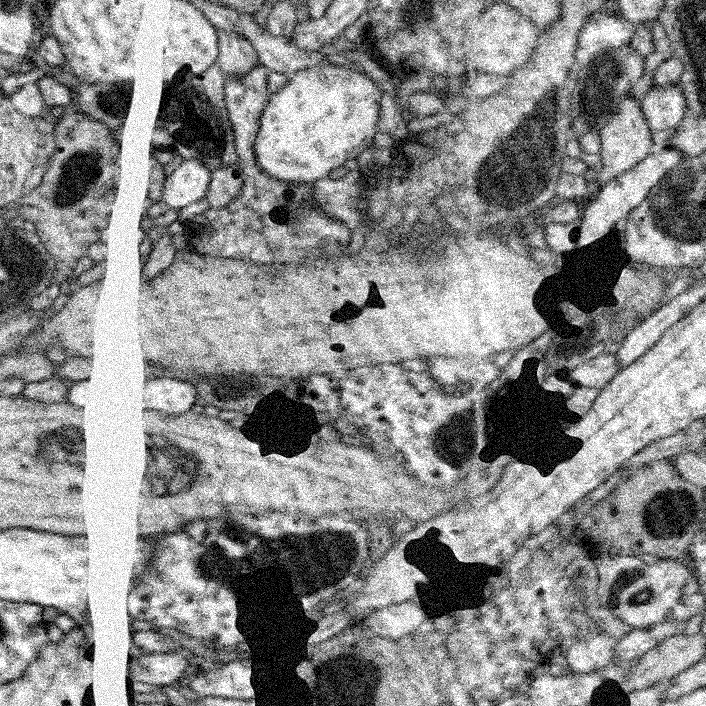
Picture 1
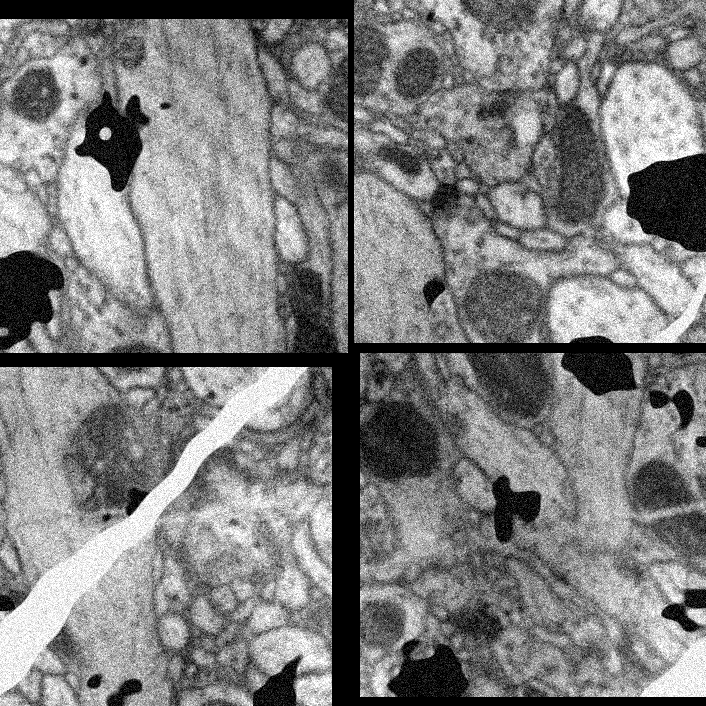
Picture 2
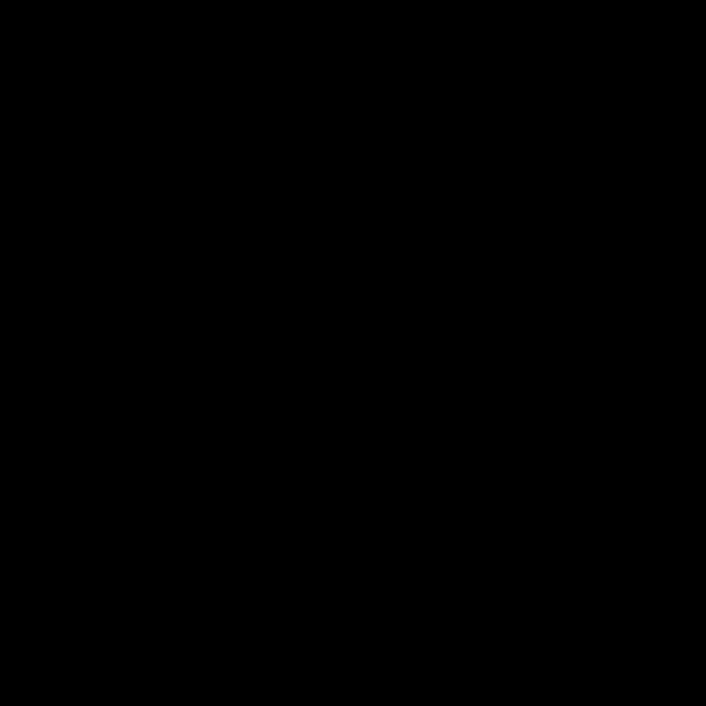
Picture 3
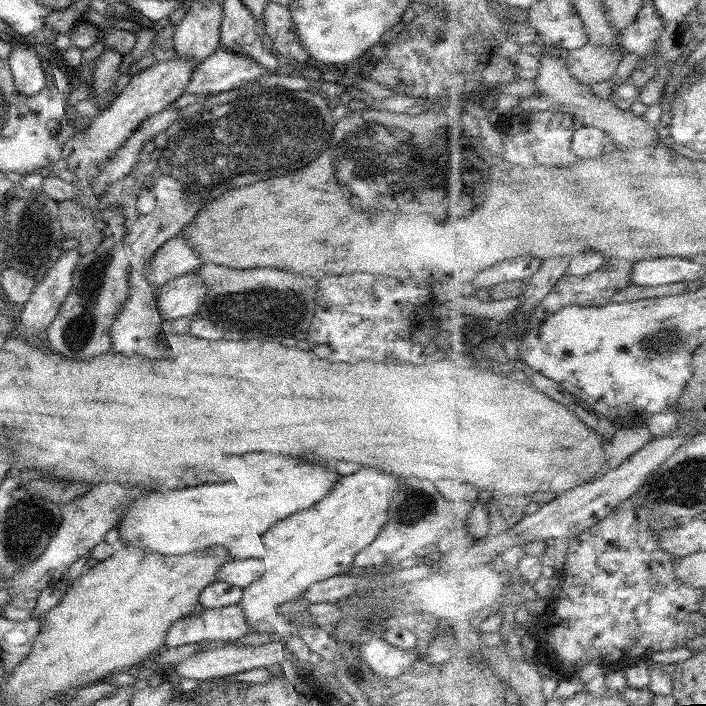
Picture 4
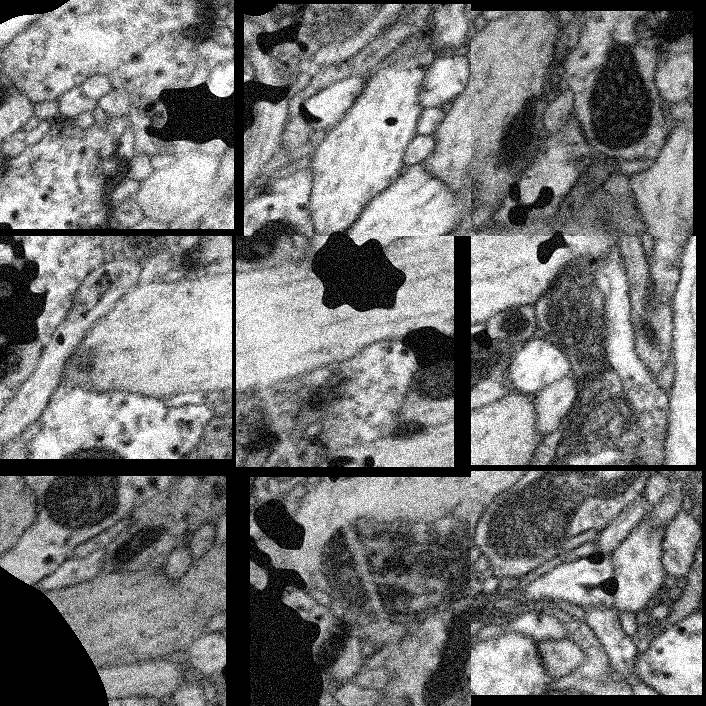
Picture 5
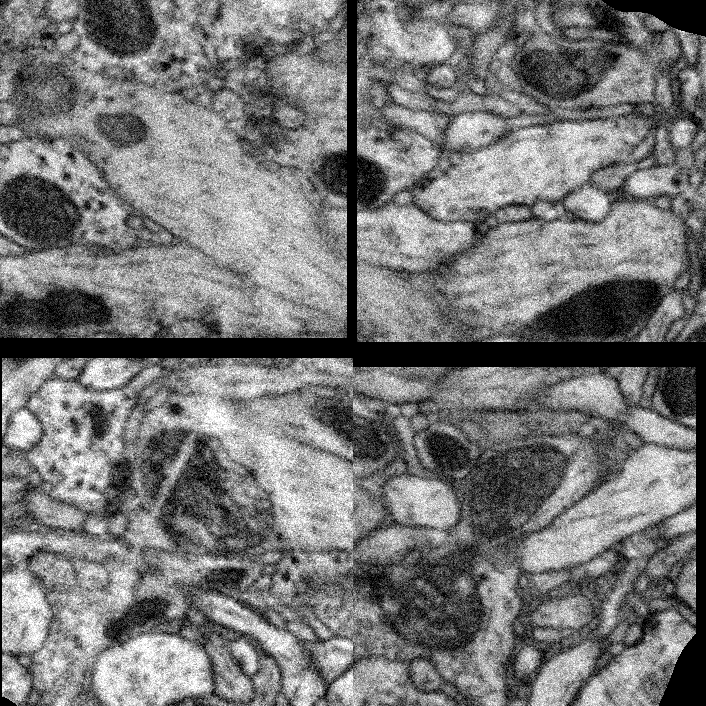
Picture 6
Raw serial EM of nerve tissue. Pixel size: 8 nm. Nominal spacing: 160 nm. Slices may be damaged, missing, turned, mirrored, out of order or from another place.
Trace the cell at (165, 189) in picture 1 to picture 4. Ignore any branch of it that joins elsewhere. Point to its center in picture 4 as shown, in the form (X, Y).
(221, 72)

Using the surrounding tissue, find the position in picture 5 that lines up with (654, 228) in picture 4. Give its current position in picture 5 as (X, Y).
(133, 593)

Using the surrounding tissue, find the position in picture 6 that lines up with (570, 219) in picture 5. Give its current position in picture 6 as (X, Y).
(584, 416)

